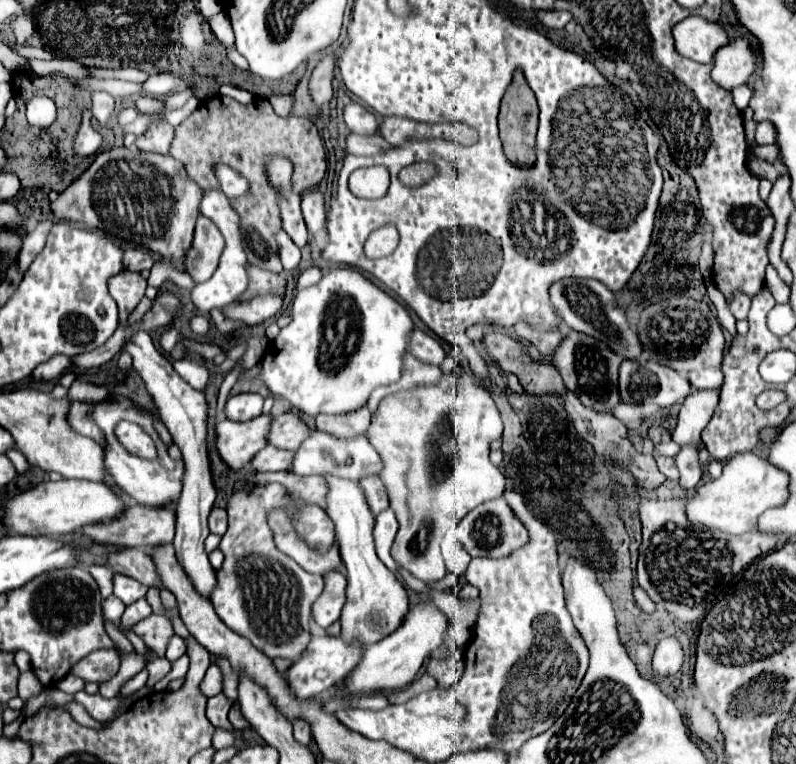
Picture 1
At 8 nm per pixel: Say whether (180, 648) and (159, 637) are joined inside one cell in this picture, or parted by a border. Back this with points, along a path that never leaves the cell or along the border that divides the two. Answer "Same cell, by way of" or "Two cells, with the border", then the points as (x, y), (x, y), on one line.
Two cells, with the border (165, 658), (167, 645), (171, 640), (172, 634), (175, 633)

